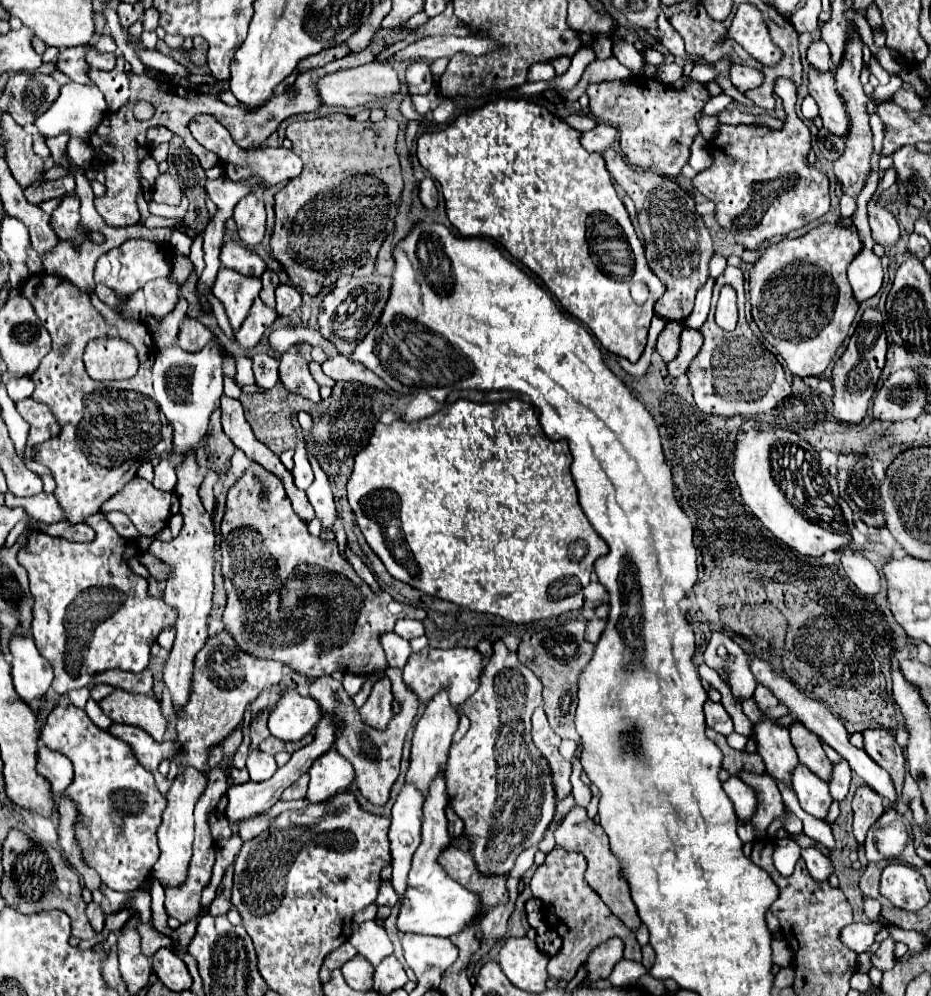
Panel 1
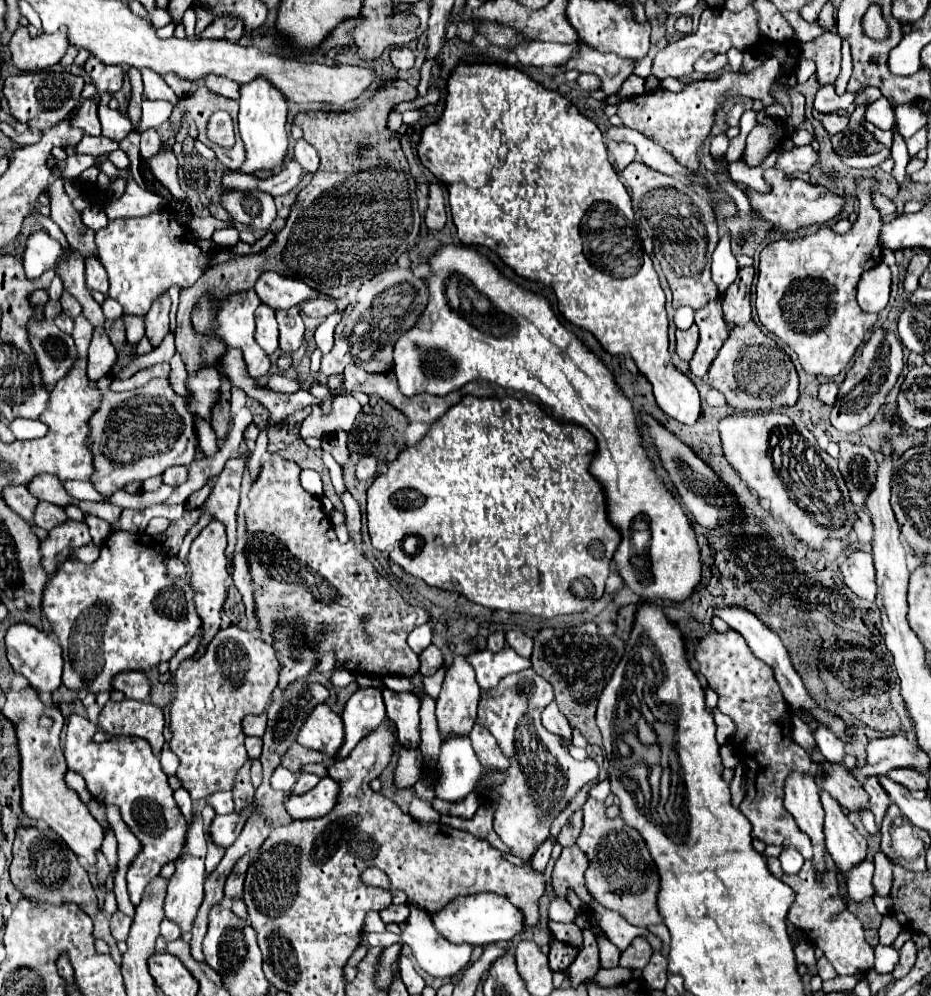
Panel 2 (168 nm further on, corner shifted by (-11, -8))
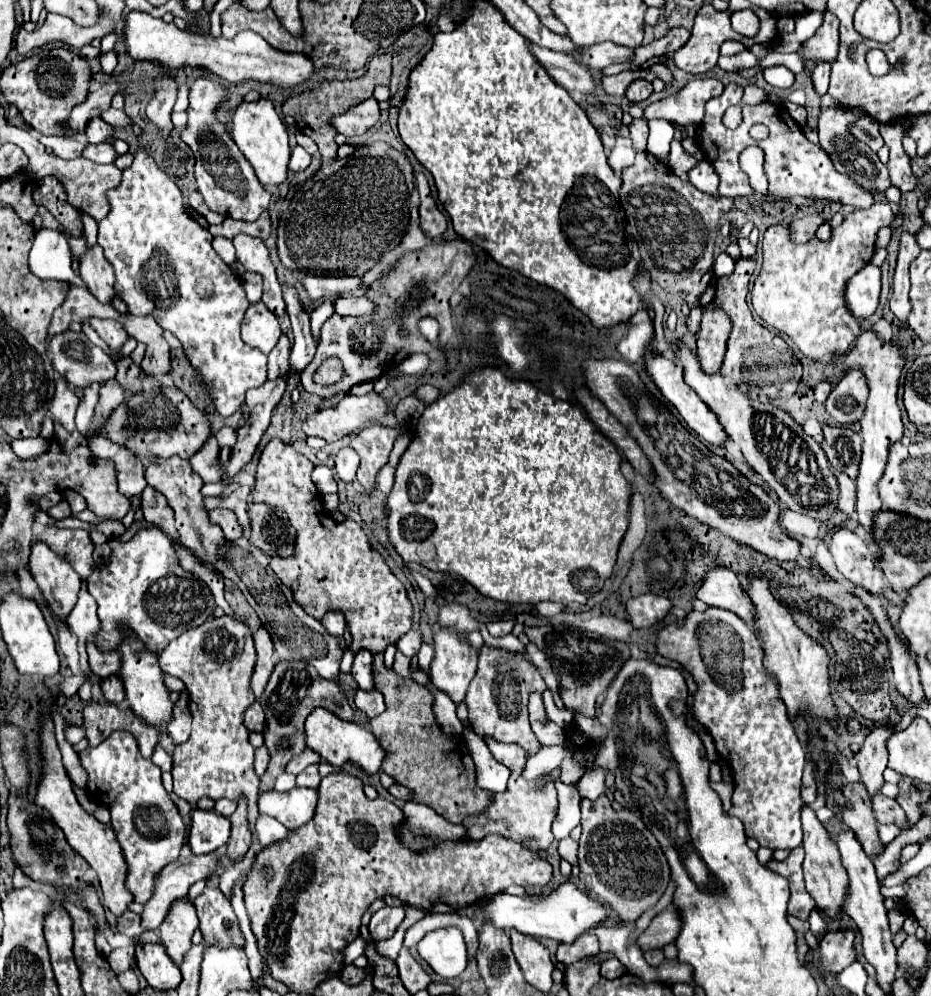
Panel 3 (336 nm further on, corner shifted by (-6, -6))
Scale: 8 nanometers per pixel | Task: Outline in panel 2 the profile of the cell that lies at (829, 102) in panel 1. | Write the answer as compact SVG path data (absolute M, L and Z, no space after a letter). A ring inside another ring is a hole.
M825 31L817 39L799 45L799 59L815 61L821 85L835 83L841 65L841 37L833 31Z

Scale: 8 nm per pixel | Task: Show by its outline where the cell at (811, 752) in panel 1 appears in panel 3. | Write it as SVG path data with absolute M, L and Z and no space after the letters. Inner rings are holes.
M844 783L842 785L842 795L848 801L840 811L842 821L856 833L856 839L862 843L864 851L868 857L876 857L884 845L878 839L878 823L872 813L872 801L868 797L868 791L862 783Z

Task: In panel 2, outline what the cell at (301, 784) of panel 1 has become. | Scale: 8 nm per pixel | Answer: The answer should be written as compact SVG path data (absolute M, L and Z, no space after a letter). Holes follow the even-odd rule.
M303 771L303 773L299 775L299 781L297 781L295 787L293 787L293 793L295 793L295 795L303 795L303 793L311 791L317 783L319 783L319 777L317 777L317 775Z

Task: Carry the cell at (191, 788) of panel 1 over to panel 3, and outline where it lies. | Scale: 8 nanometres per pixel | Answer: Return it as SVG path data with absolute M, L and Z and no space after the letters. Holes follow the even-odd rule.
M186 897L172 903L168 915L160 925L160 941L174 963L180 963L184 953L190 949L192 933L198 929L198 917L192 901Z

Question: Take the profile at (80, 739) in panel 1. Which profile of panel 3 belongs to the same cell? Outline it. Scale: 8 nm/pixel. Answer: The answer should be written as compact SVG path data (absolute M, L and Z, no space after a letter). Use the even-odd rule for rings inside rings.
M126 731L112 733L98 747L80 751L78 759L88 773L88 795L98 805L106 805L110 809L112 829L128 865L126 889L132 893L136 903L144 903L150 899L154 877L164 865L180 855L186 837L182 817L162 787L162 771L150 759L140 755L136 737Z

